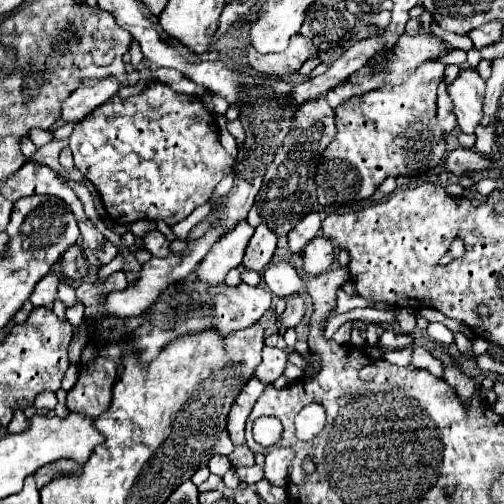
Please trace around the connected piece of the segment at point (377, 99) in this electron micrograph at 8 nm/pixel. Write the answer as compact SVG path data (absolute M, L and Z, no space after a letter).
M428 61L420 65L402 85L382 85L370 93L348 99L348 103L336 107L336 125L338 133L334 141L326 147L322 155L322 165L316 173L318 185L318 203L322 207L330 205L346 205L354 201L368 199L380 183L394 175L418 175L430 167L436 167L446 153L446 145L442 141L442 129L436 123L436 89L444 77L446 63Z

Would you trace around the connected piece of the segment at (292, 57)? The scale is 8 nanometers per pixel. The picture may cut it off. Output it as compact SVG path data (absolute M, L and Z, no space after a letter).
M300 33L290 39L288 49L282 53L262 55L252 45L242 47L242 57L248 61L248 65L252 69L256 69L258 73L270 73L270 75L278 75L278 77L298 71L306 59L316 57L316 55L318 55L318 51L316 51L314 43Z

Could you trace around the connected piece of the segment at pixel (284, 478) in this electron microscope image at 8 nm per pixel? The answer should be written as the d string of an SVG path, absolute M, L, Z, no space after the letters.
M278 447L266 455L264 477L272 485L286 485L288 483L288 467L292 463L290 457L294 457L292 447Z

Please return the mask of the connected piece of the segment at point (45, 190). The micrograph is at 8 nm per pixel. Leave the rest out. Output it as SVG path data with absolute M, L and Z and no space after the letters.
M24 163L8 183L4 183L4 197L10 199L12 203L18 201L20 197L30 197L30 195L56 195L62 201L68 203L68 207L74 211L76 221L86 219L82 201L74 195L74 191L64 185L56 171L44 165L34 165L34 163Z

